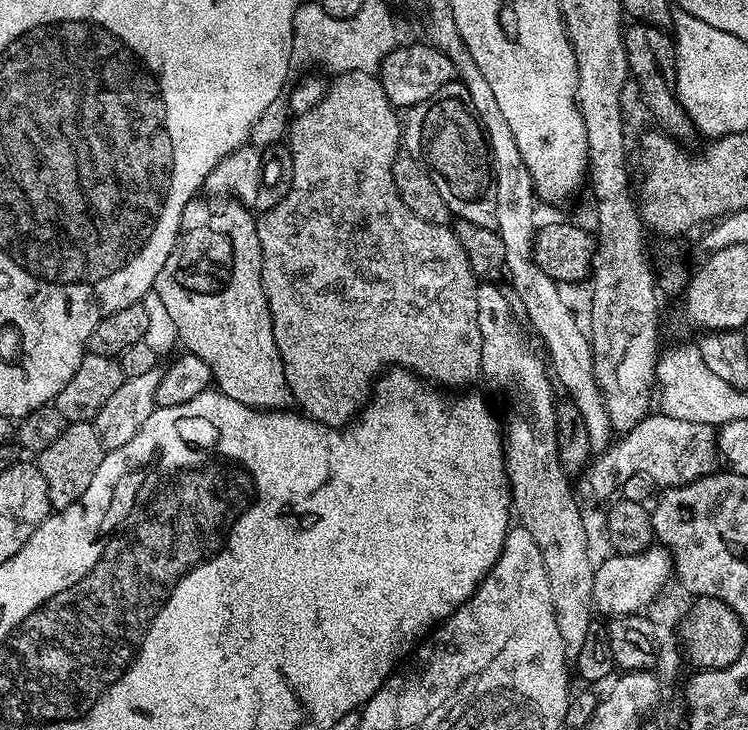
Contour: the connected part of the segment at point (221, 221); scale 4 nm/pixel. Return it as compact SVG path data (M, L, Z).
M193 198L186 206L186 210L180 219L180 235L176 238L176 249L166 258L162 270L158 270L155 291L170 314L171 321L177 327L177 341L187 351L193 352L206 366L210 366L210 374L213 376L215 387L236 402L242 402L242 406L250 406L261 410L284 410L293 403L292 391L286 382L286 370L282 370L282 358L278 354L278 342L274 338L274 326L270 318L270 310L266 302L266 294L262 286L262 274L260 273L260 243L258 242L258 230L256 229L257 217L245 205L239 202L224 202L221 208L211 208L201 198Z

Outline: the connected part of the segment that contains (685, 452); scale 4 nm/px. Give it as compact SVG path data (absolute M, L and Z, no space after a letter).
M649 414L629 432L623 433L607 452L599 453L589 463L586 469L588 492L600 500L607 496L615 497L618 486L624 484L626 478L634 478L634 474L646 474L653 485L661 489L677 488L703 476L710 476L718 468L717 435L717 429L711 424Z

